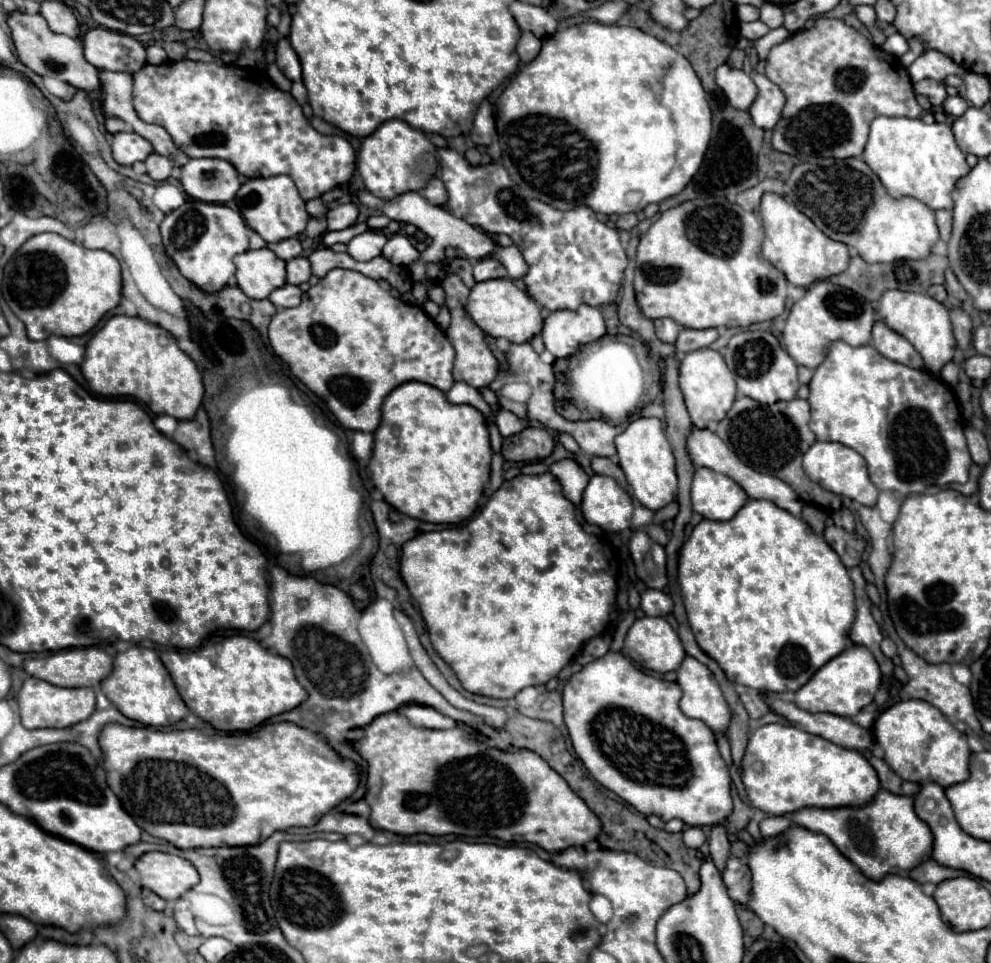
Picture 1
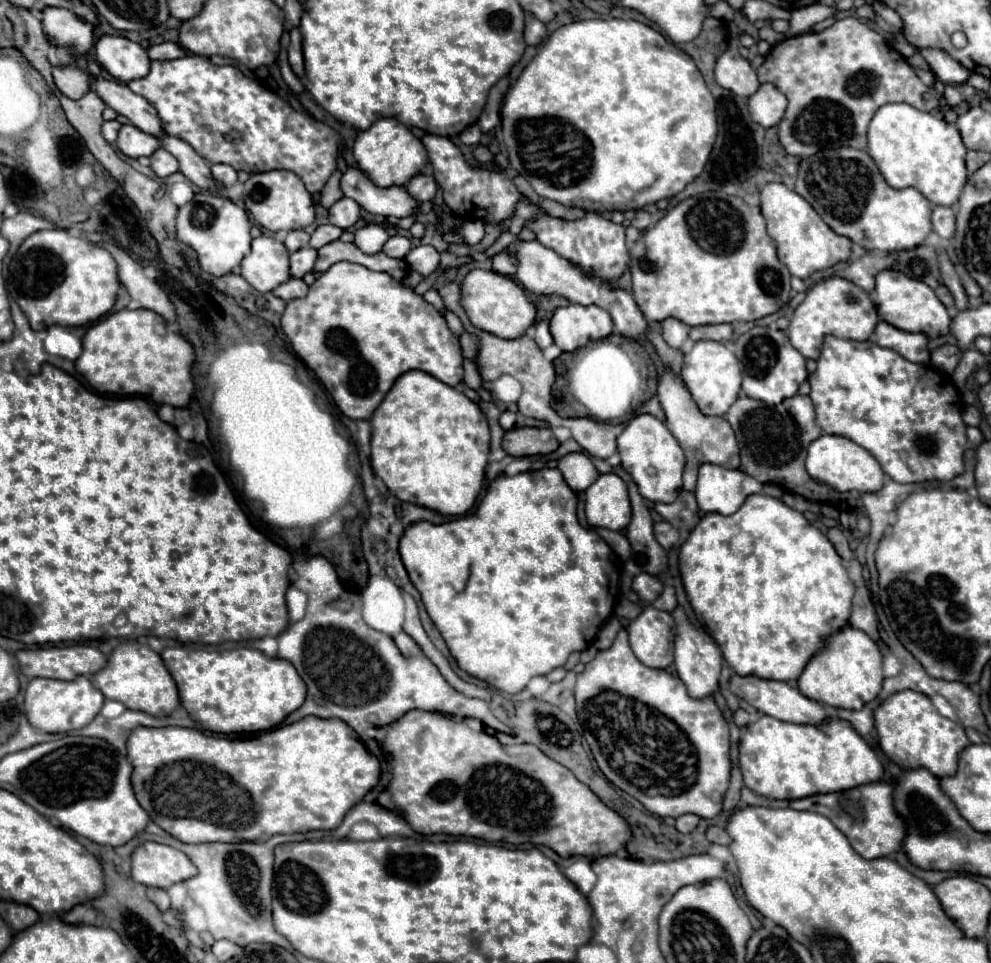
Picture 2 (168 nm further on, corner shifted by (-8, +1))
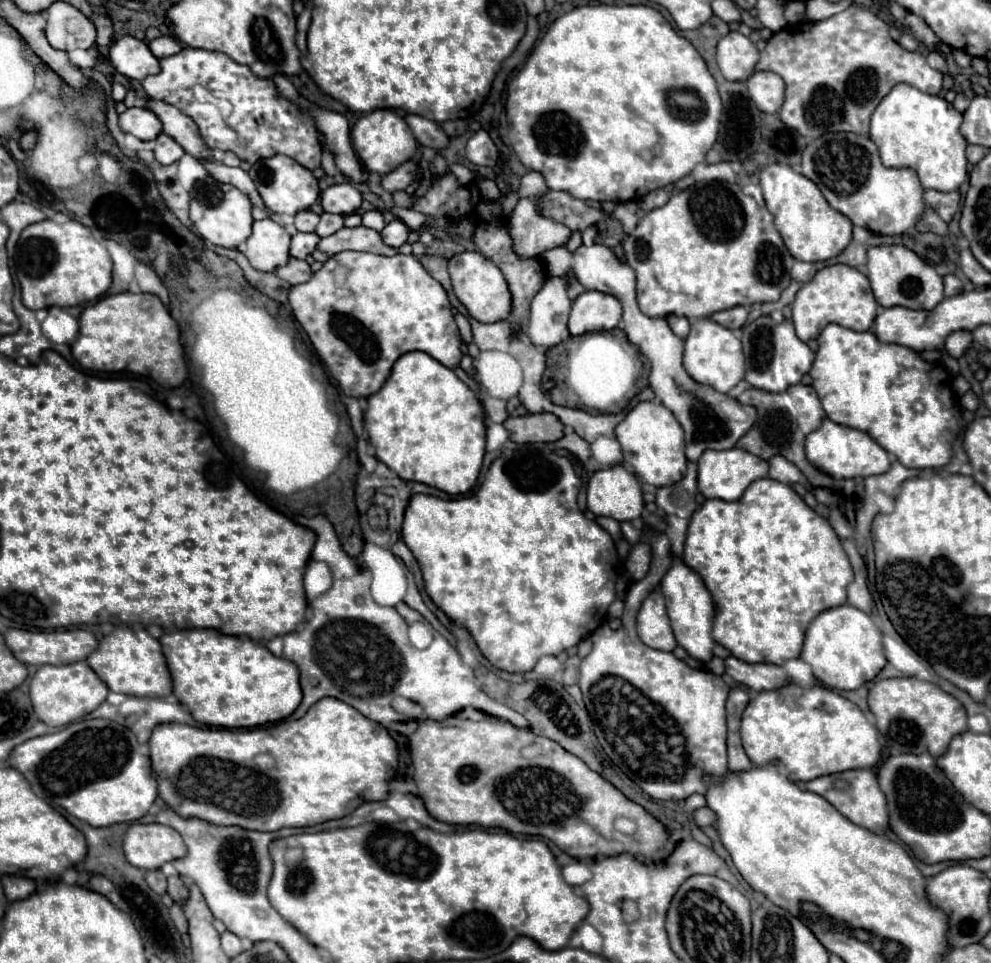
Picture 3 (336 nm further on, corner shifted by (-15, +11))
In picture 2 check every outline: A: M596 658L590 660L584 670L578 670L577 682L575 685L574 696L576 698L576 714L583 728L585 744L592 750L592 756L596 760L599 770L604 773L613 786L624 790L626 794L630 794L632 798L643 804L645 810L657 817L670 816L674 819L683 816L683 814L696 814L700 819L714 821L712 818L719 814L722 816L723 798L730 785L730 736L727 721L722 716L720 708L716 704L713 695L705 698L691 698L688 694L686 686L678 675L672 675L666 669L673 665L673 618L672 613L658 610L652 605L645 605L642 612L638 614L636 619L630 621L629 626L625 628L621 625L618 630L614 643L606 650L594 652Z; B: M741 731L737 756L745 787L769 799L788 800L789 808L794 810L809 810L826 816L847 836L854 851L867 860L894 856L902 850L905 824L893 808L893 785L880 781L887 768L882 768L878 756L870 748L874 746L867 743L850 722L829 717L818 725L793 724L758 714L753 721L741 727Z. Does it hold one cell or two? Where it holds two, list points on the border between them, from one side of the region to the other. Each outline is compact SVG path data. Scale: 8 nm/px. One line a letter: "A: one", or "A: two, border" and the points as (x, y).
A: two, border (627, 628), (628, 643), (635, 657), (645, 665), (665, 669)
B: two, border (879, 781), (857, 784), (837, 791), (816, 792), (788, 800)

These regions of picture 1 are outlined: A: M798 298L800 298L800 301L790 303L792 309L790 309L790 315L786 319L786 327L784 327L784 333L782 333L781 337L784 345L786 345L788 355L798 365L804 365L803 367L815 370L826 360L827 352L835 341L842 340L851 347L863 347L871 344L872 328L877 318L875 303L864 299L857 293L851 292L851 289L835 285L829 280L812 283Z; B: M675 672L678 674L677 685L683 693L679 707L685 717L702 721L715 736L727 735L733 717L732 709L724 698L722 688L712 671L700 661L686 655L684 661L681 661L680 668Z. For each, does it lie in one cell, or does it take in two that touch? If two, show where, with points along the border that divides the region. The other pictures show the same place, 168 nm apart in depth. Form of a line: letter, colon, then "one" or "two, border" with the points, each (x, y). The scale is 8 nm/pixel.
A: one
B: one

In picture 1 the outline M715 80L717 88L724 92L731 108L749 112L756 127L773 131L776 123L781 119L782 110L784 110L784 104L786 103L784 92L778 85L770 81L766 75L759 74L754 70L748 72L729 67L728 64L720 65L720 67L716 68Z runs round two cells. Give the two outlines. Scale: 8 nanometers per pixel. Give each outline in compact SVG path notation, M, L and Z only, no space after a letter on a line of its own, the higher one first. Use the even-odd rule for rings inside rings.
M724 64L716 68L715 80L717 88L724 92L731 108L749 112L758 95L758 88L750 72Z
M754 70L750 71L750 74L758 88L758 95L749 109L752 122L756 127L773 131L776 123L781 119L786 103L784 92L766 75L759 74Z

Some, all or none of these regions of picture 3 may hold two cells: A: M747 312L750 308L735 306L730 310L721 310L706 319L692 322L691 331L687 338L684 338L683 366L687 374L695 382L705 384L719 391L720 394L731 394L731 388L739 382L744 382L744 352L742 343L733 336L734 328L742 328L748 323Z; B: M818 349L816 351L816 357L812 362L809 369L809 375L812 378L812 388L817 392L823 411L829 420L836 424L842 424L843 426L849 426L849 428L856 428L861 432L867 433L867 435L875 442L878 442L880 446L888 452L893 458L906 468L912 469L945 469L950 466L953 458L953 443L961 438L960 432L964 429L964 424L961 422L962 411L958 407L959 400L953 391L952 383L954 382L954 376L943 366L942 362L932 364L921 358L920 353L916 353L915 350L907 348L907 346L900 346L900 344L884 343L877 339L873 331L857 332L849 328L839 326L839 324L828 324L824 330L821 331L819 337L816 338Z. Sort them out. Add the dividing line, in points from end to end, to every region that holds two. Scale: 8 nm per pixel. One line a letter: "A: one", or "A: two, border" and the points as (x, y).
A: two, border (708, 317), (719, 323), (730, 330)
B: one

